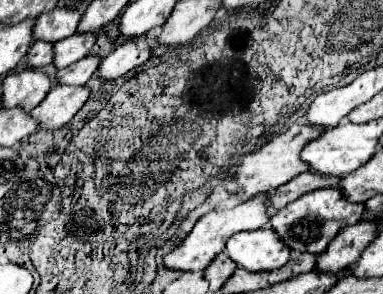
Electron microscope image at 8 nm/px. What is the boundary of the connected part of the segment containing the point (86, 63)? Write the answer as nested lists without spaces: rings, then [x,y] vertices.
[[[89,54],[89,56],[85,56],[85,58],[81,58],[77,64],[59,70],[57,80],[59,80],[61,84],[83,86],[83,84],[87,84],[87,80],[97,72],[99,62],[101,62],[99,56],[91,56],[91,54]]]

